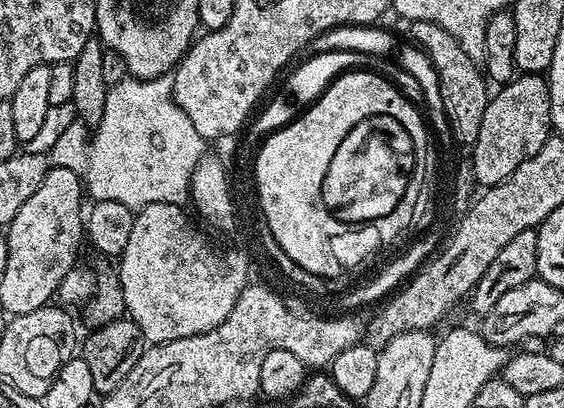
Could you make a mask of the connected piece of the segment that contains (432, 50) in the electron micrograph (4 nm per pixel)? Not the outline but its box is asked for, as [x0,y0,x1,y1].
[409,20,489,146]

